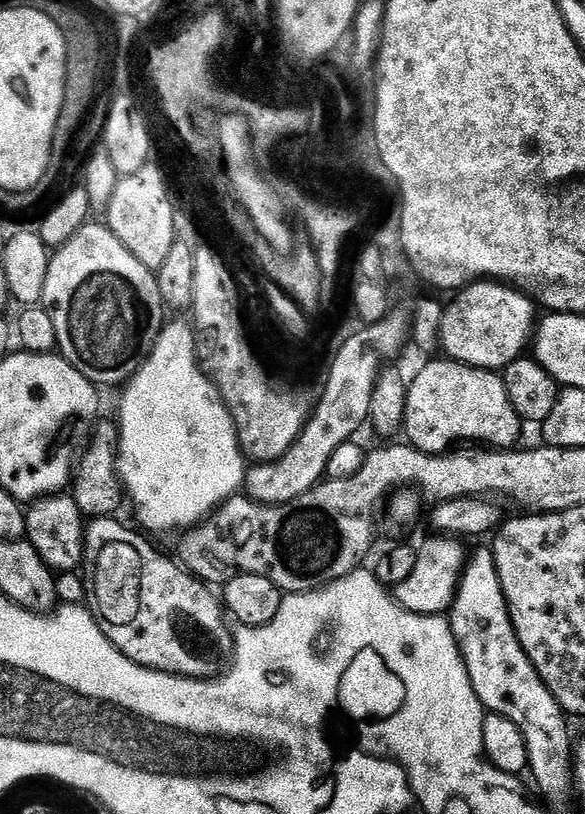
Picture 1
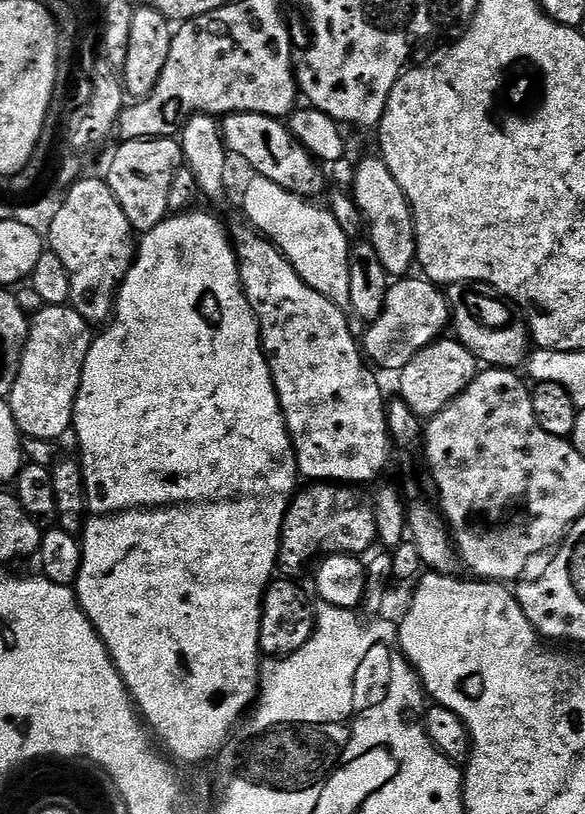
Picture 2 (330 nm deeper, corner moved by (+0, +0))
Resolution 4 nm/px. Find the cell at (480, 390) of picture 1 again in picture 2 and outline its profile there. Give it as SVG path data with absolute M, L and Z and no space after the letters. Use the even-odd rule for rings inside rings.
M441 338L435 344L426 346L407 366L400 369L398 396L409 404L410 410L415 412L418 417L431 418L438 415L446 405L468 389L472 380L475 379L477 371L478 361L475 356L470 354L470 350L466 350L464 345L455 338Z

